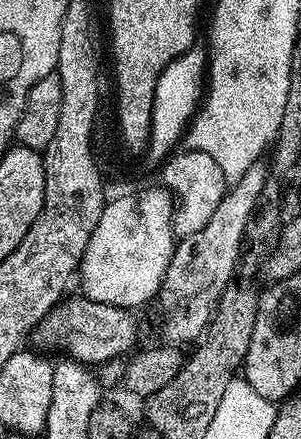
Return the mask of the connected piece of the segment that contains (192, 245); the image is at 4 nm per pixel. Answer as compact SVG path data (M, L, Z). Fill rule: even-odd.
M261 164L252 166L241 178L236 179L226 189L223 200L219 200L219 208L215 208L211 220L207 220L207 224L203 224L203 228L199 228L199 232L180 239L174 245L173 255L167 264L167 272L161 281L161 291L157 293L155 299L155 306L161 309L161 334L166 338L163 338L166 343L181 348L184 347L184 342L196 343L209 329L209 321L213 318L217 302L221 299L221 293L234 281L233 270L235 274L243 253L241 242L246 241L245 229L258 202L261 201L261 193L267 177L267 170L265 171L263 167L264 165Z

